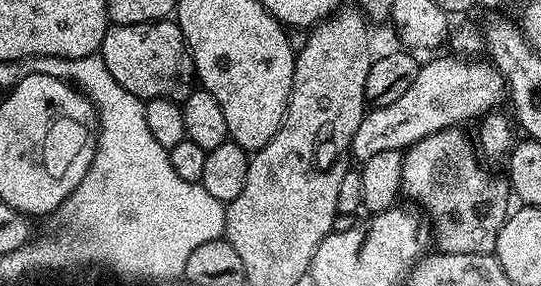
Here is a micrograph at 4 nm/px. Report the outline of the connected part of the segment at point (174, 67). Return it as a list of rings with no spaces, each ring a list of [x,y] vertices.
[[[173,20],[110,25],[101,41],[99,53],[111,76],[115,76],[115,80],[119,80],[127,92],[142,100],[180,95],[190,85],[189,78],[191,82],[195,74],[192,53],[185,44],[183,32]]]

